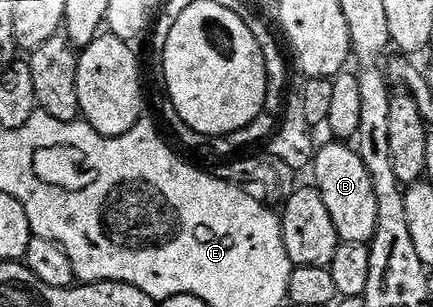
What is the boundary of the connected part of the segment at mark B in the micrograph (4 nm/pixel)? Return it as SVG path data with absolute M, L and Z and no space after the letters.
M330 140L318 147L313 159L315 179L313 185L318 190L321 200L325 200L325 208L329 208L329 220L333 220L333 228L340 242L370 243L377 224L377 196L373 196L373 184L369 180L369 172L365 172L365 164L361 164L361 156L350 145L339 140Z

